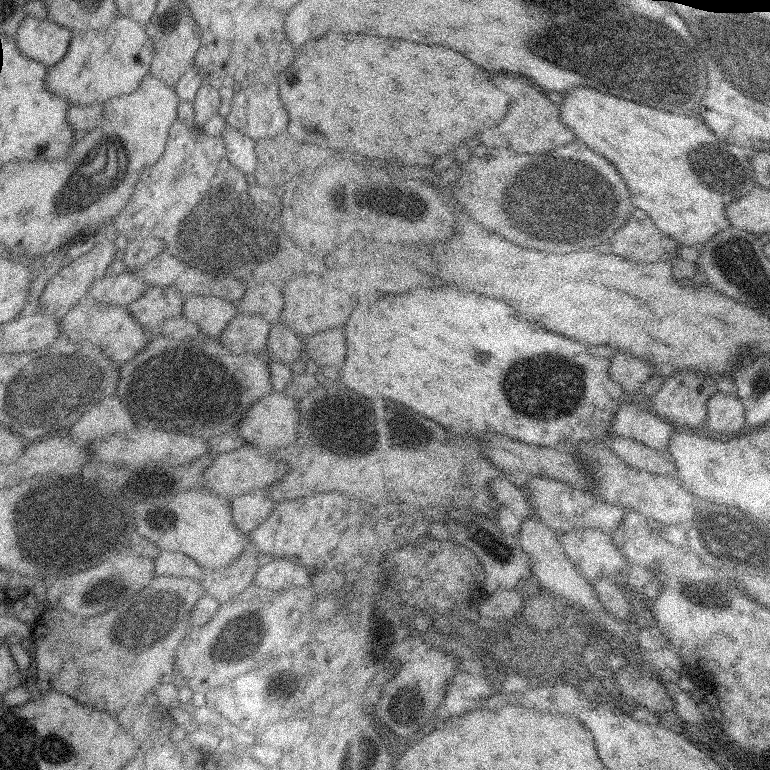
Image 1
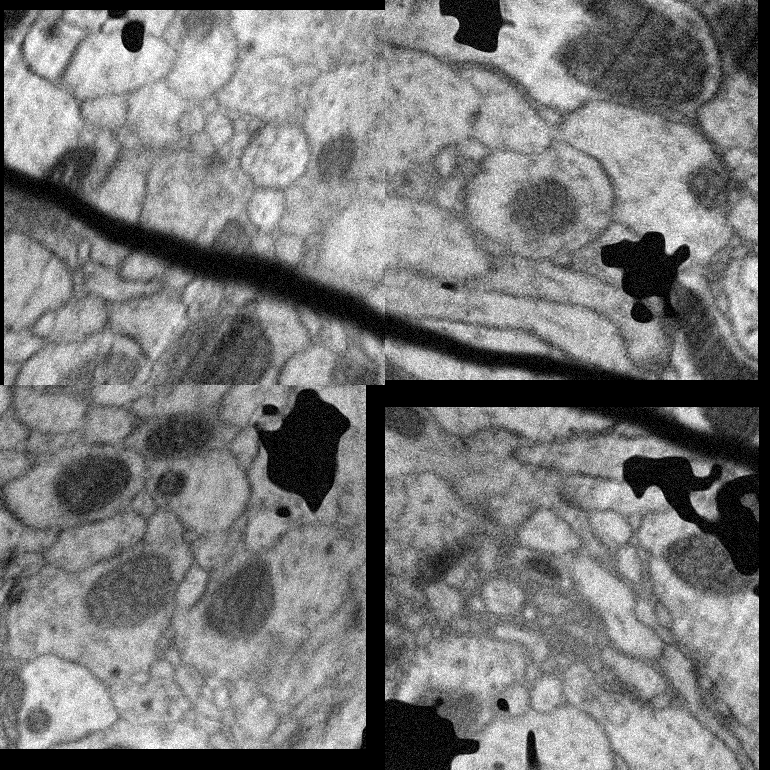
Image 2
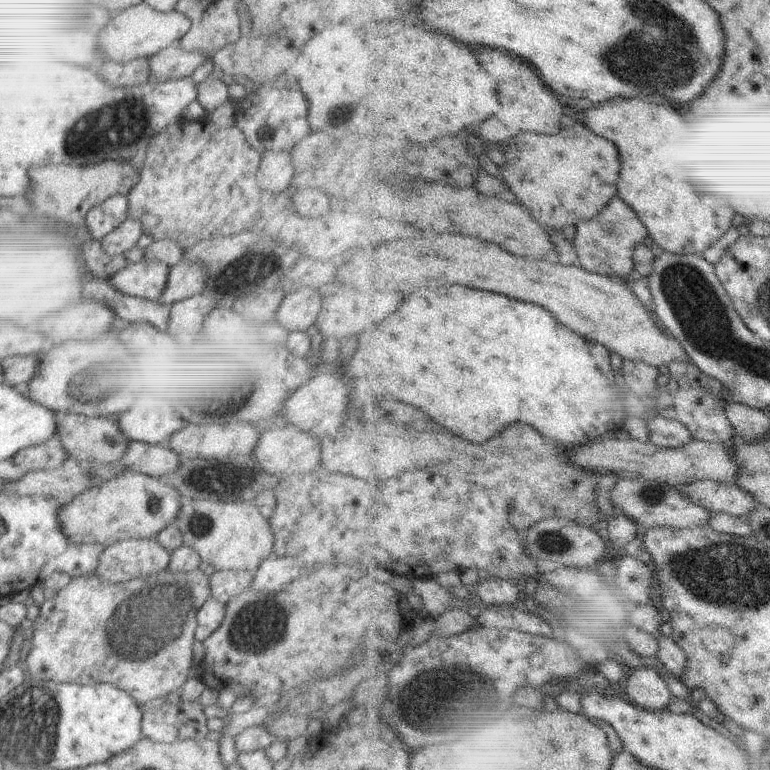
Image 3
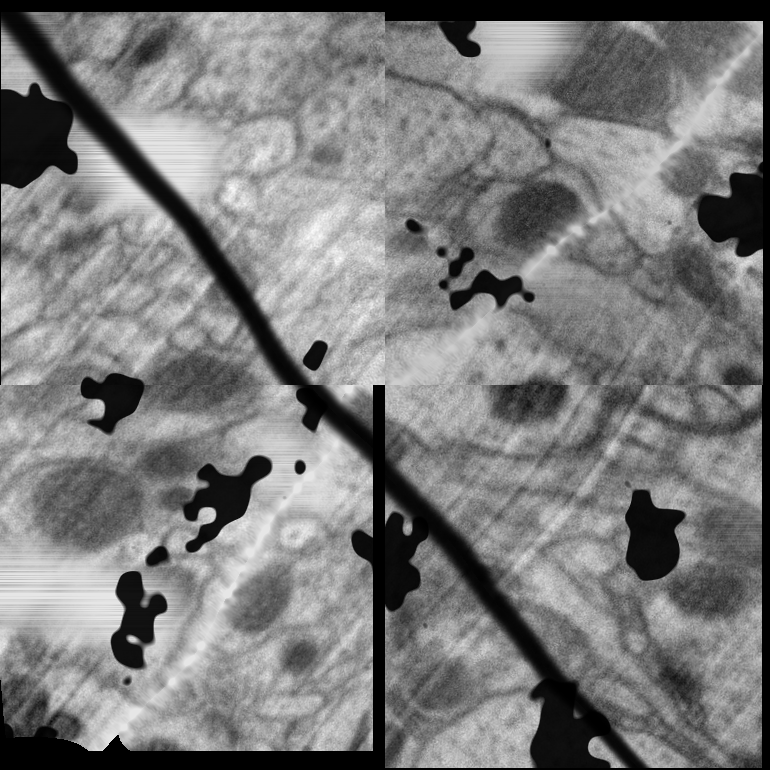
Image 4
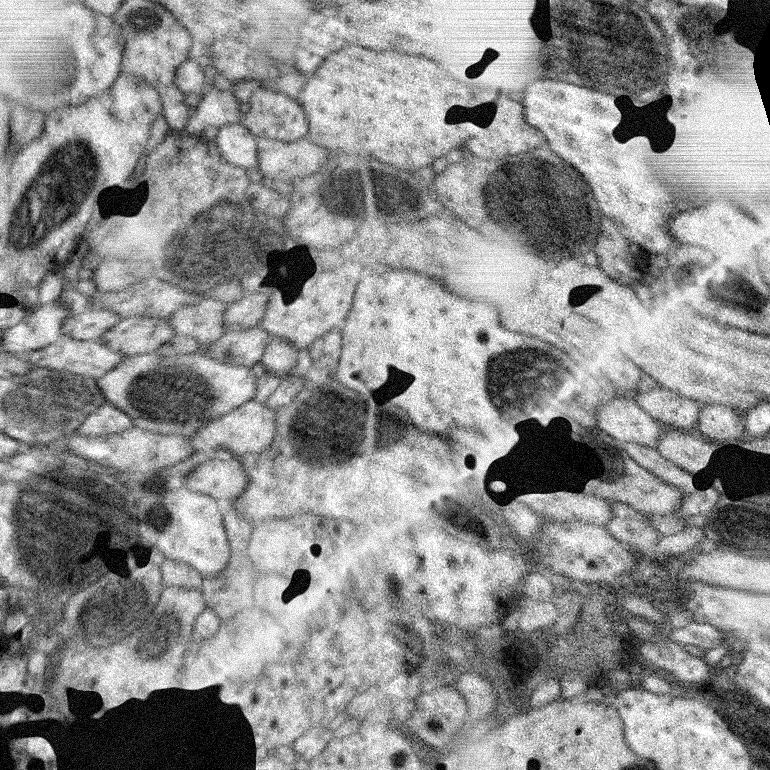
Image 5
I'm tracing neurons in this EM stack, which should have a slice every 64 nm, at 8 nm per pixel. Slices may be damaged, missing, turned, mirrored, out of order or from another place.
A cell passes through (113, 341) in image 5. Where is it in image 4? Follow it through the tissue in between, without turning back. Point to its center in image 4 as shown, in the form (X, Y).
(170, 308)

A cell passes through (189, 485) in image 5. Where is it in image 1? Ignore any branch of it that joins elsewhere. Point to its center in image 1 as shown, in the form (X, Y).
(242, 472)

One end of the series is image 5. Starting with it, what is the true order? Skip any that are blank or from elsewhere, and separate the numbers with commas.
5, 1, 4, 2, 3

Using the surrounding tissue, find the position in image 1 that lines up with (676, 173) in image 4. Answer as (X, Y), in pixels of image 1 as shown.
(713, 173)

